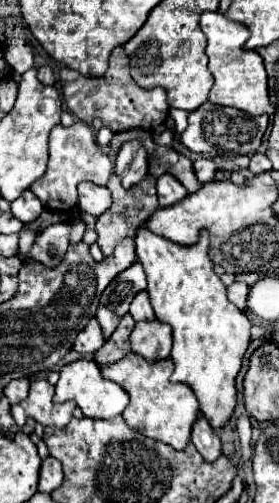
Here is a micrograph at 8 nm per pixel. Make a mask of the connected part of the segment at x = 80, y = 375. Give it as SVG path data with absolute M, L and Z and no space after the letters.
M79 359L79 361L73 361L73 363L69 363L69 365L65 365L61 369L61 377L59 377L57 385L55 385L53 401L55 403L75 401L85 417L91 417L91 419L111 419L111 417L115 417L115 415L125 411L125 407L129 405L129 395L117 383L107 381L101 375L101 369L99 369L99 365L95 361Z

